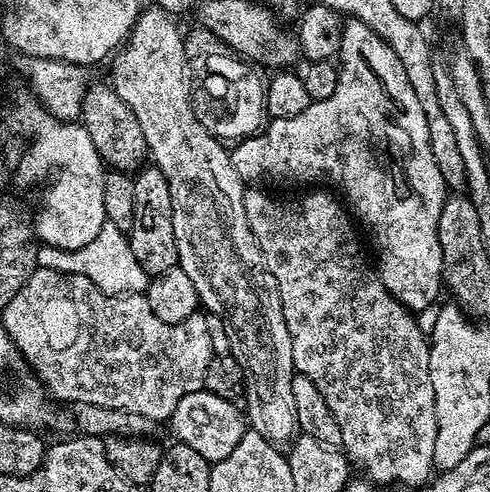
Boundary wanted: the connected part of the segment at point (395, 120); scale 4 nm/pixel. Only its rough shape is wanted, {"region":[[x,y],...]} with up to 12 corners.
{"region":[[343,21],[337,91],[230,150],[340,189],[405,308],[444,288],[449,190],[401,59]]}

